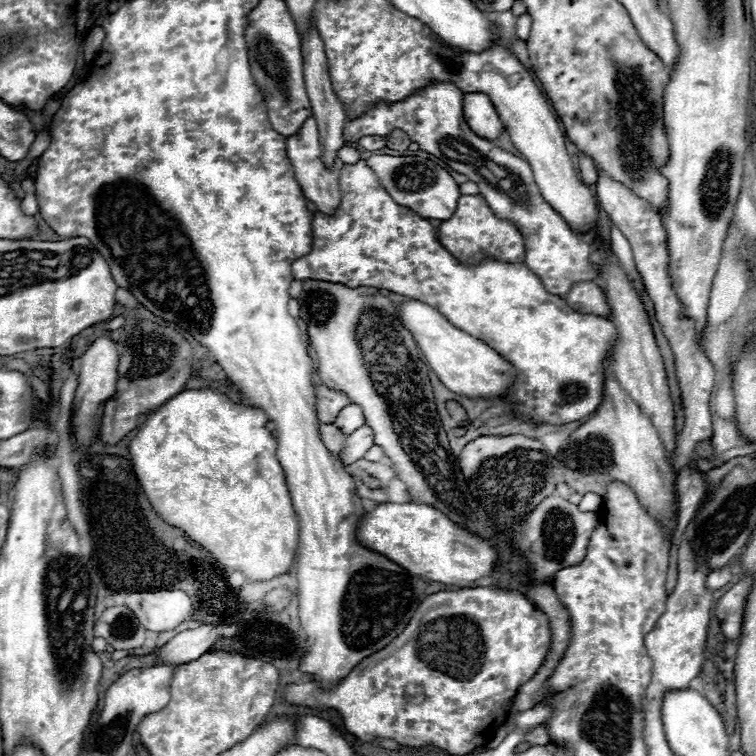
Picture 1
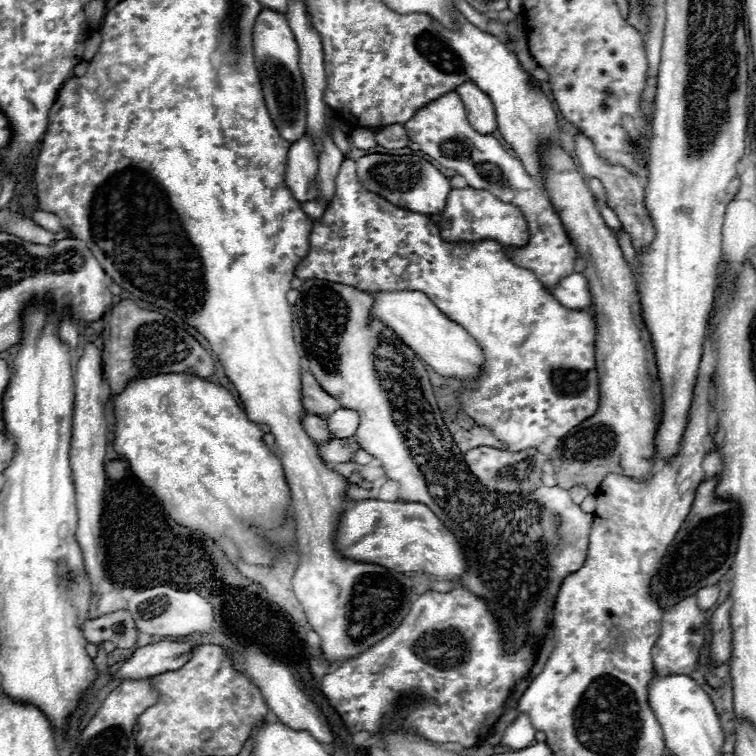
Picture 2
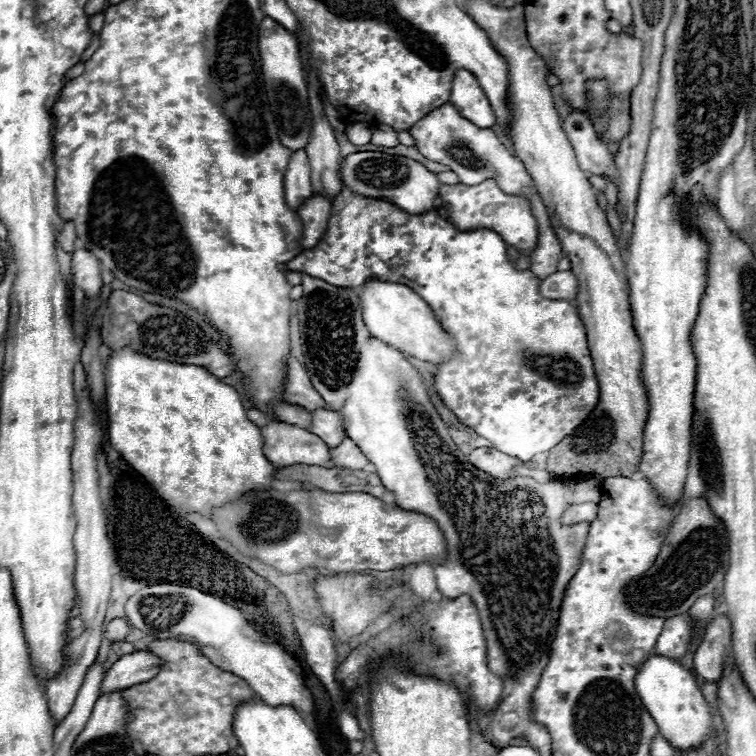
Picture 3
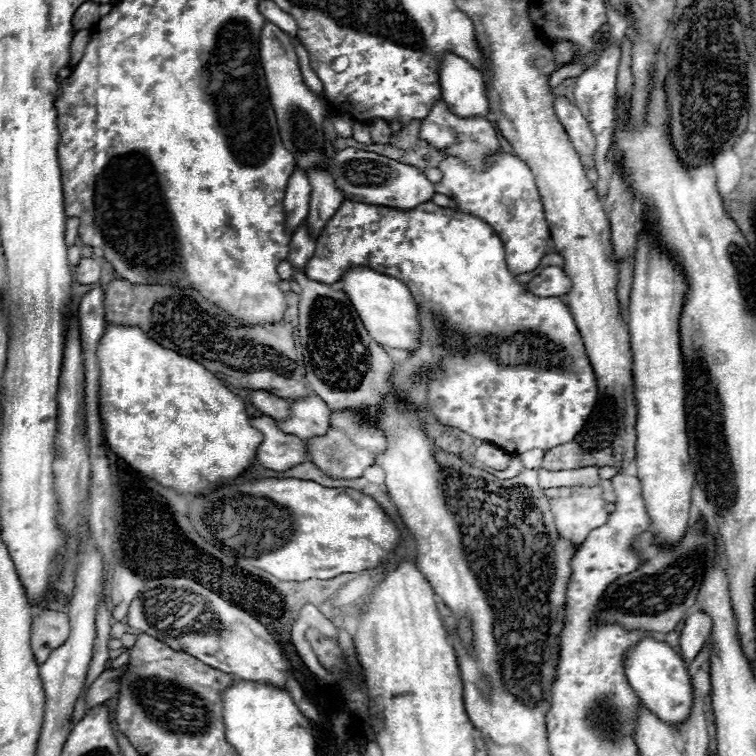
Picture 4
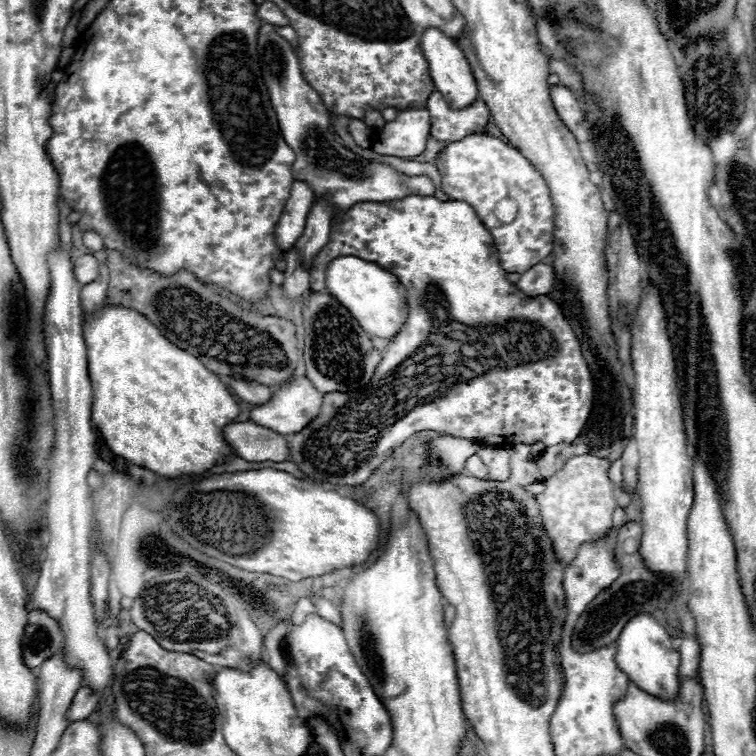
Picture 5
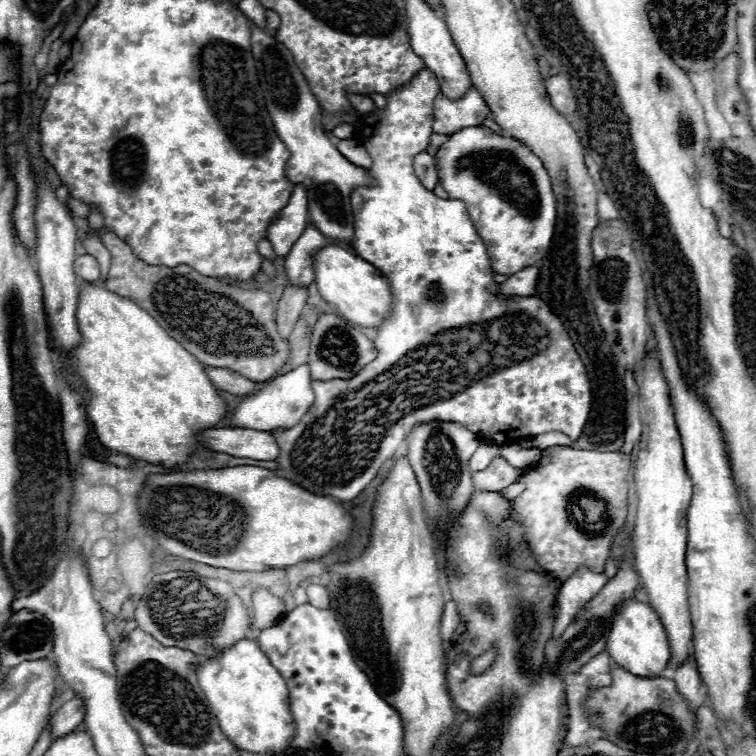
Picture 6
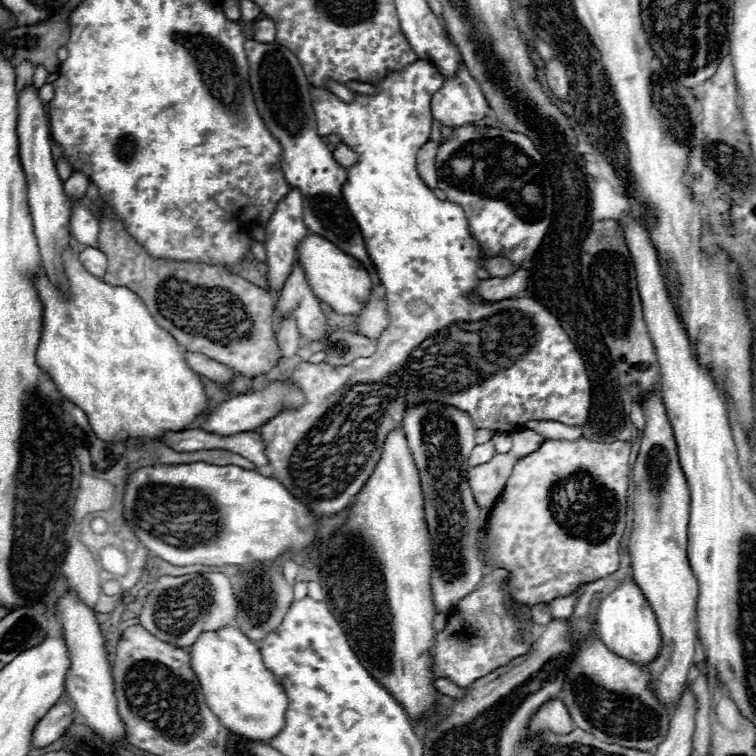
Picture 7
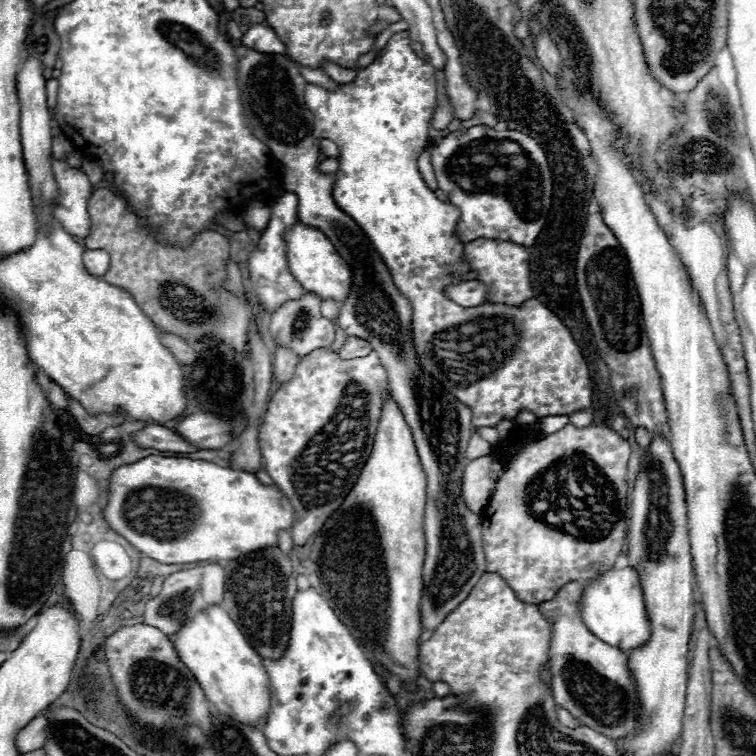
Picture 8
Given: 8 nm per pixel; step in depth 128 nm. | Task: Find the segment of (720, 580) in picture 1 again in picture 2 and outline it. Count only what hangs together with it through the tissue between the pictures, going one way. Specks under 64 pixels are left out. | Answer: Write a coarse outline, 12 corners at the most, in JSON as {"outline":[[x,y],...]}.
{"outline":[[718,586],[698,590],[700,610],[710,610],[716,604]]}

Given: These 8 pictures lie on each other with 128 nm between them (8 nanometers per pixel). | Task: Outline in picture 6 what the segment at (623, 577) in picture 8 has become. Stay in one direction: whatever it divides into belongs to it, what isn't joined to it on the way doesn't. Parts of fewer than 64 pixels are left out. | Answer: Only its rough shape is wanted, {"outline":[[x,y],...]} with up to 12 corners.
{"outline":[[634,598],[616,606],[606,652],[660,676],[670,660],[658,614]]}

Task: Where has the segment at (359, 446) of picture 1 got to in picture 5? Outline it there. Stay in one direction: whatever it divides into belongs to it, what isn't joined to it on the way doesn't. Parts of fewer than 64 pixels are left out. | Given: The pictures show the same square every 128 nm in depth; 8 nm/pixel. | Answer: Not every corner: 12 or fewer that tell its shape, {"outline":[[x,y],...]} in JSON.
{"outline":[[250,420],[224,426],[232,452],[248,462],[284,462],[286,436]]}

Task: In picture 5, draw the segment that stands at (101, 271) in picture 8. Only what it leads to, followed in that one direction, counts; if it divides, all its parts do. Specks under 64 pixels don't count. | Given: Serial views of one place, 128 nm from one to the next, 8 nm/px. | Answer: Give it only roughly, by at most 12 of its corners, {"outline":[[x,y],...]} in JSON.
{"outline":[[90,254],[74,262],[74,274],[80,284],[98,278],[98,260]]}

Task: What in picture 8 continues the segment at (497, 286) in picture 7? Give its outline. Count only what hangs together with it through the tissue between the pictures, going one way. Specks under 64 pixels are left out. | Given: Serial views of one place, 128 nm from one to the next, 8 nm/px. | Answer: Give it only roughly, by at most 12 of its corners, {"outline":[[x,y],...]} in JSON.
{"outline":[[478,280],[452,284],[446,296],[464,306],[486,302],[488,288]]}

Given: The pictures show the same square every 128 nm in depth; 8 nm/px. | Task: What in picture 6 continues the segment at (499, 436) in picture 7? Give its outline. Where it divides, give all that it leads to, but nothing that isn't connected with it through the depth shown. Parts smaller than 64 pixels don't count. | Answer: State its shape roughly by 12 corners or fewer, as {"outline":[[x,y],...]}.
{"outline":[[500,446],[500,456],[516,468],[534,466],[542,450]]}

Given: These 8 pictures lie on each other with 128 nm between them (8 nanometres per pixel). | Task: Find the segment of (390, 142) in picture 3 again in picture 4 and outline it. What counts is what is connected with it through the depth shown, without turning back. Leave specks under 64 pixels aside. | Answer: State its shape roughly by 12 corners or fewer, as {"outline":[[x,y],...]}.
{"outline":[[376,118],[370,134],[376,144],[388,144],[392,130],[386,120]]}

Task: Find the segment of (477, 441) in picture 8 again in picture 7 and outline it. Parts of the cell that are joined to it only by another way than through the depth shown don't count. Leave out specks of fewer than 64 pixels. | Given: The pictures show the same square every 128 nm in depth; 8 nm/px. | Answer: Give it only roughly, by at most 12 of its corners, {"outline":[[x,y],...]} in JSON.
{"outline":[[492,442],[474,446],[468,464],[488,462],[496,450]]}

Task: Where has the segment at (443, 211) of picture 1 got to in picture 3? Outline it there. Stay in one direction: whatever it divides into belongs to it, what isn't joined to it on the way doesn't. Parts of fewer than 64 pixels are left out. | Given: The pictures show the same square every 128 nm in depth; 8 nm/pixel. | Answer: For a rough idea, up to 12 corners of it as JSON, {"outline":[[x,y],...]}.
{"outline":[[384,152],[344,156],[342,182],[408,214],[434,208],[438,178]]}

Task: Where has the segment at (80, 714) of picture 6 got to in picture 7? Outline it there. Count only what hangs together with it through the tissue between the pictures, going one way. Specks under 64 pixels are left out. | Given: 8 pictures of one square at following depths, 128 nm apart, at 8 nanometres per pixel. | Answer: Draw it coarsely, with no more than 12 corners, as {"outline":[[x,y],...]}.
{"outline":[[68,704],[52,706],[32,732],[32,748],[44,748],[72,722]]}

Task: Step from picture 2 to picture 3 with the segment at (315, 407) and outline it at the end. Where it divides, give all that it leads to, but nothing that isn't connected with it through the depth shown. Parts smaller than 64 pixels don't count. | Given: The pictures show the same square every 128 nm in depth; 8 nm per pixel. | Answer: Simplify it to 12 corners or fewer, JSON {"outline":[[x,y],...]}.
{"outline":[[286,360],[282,396],[306,410],[326,406],[304,366]]}

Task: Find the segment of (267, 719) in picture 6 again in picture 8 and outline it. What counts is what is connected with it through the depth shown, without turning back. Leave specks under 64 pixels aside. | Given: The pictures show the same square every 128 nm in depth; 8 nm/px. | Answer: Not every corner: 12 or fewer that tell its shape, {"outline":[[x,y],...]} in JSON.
{"outline":[[222,606],[174,640],[206,698],[240,722],[270,708],[268,674]]}

